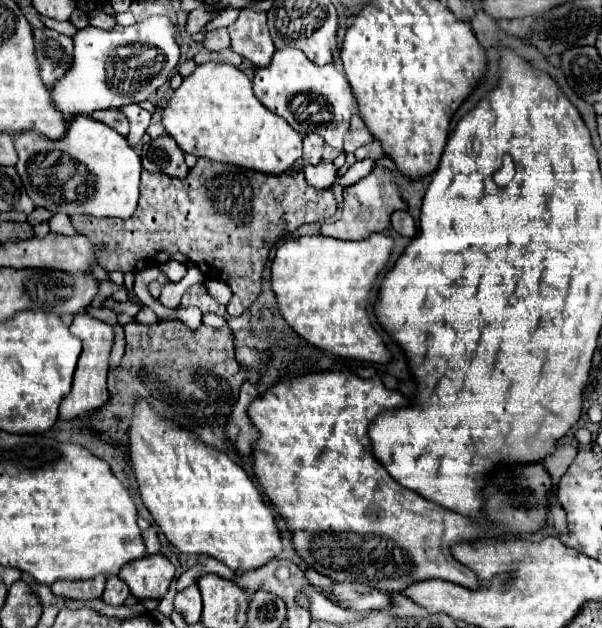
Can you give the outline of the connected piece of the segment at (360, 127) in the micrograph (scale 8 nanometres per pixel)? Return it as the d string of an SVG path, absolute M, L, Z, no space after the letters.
M354 114L352 122L350 122L350 128L348 128L348 136L344 136L344 152L354 152L356 148L360 148L364 144L370 144L372 140L374 138L368 132L368 128L364 126L362 118Z

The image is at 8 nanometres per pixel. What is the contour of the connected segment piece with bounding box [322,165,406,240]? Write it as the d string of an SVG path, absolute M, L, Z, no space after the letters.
M375 165L368 176L346 187L343 201L342 218L330 226L322 226L324 236L338 240L364 240L372 232L386 232L390 228L390 214L394 210L406 210L392 173L380 165Z

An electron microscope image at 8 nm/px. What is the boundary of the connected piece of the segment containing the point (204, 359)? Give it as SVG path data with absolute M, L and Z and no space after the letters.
M158 320L156 324L150 324L150 326L140 324L140 322L130 322L124 326L124 332L126 332L126 354L124 354L122 362L114 370L110 370L110 374L108 374L110 400L102 408L98 408L96 412L78 416L76 420L82 420L84 426L88 430L92 430L94 434L98 434L104 442L128 446L128 430L130 430L130 422L134 416L134 402L142 398L154 408L154 412L160 418L168 418L170 422L176 422L176 426L190 430L196 438L200 438L200 442L226 452L236 462L240 462L244 466L244 470L252 476L250 462L244 462L224 438L226 416L228 416L234 400L238 398L242 382L248 380L248 382L256 384L260 378L258 372L252 372L252 368L242 368L238 364L238 360L234 356L232 328L230 326L212 328L212 326L202 324L200 328L192 330L186 324L182 324L180 320Z

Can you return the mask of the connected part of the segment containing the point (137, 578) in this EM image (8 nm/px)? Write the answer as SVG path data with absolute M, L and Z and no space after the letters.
M148 554L126 564L118 576L130 586L130 592L138 600L160 600L174 578L174 564L164 554Z

